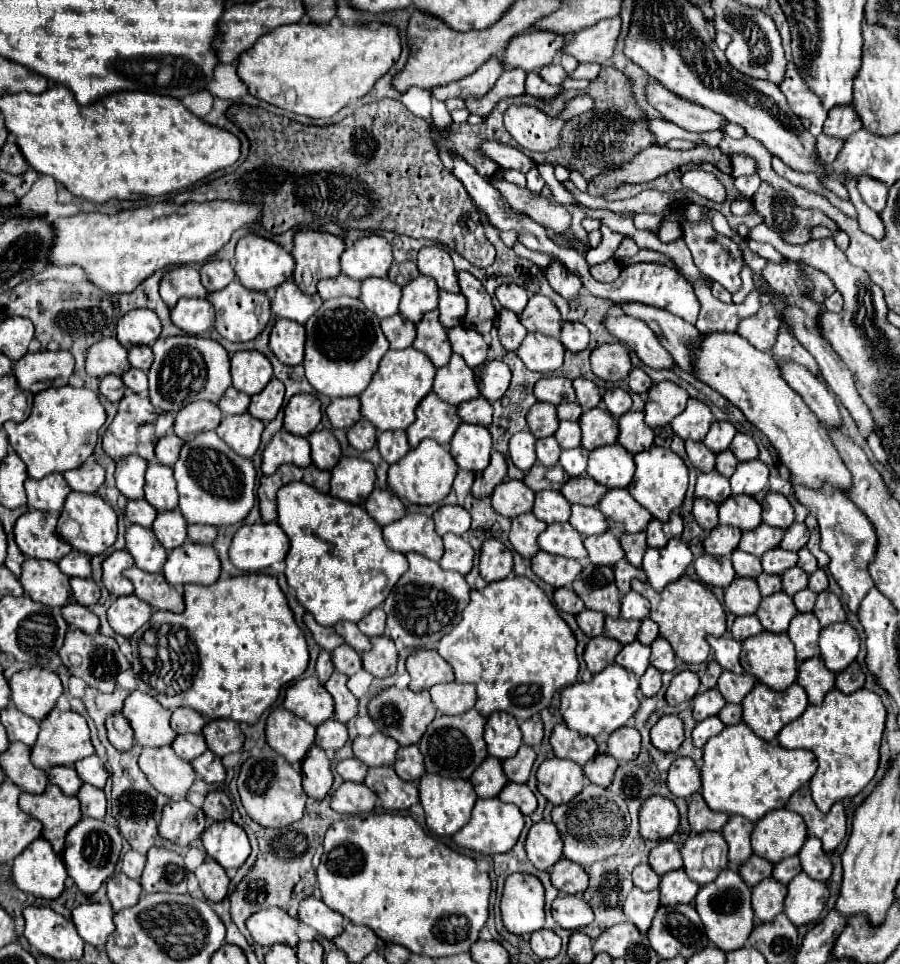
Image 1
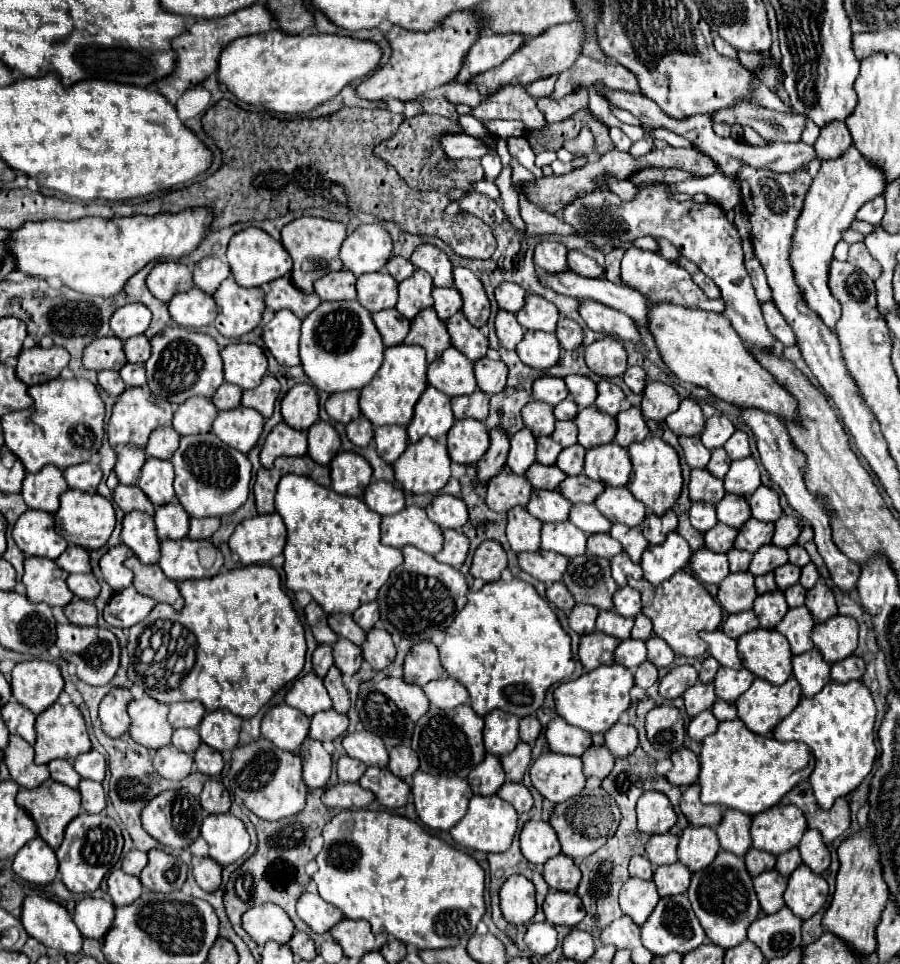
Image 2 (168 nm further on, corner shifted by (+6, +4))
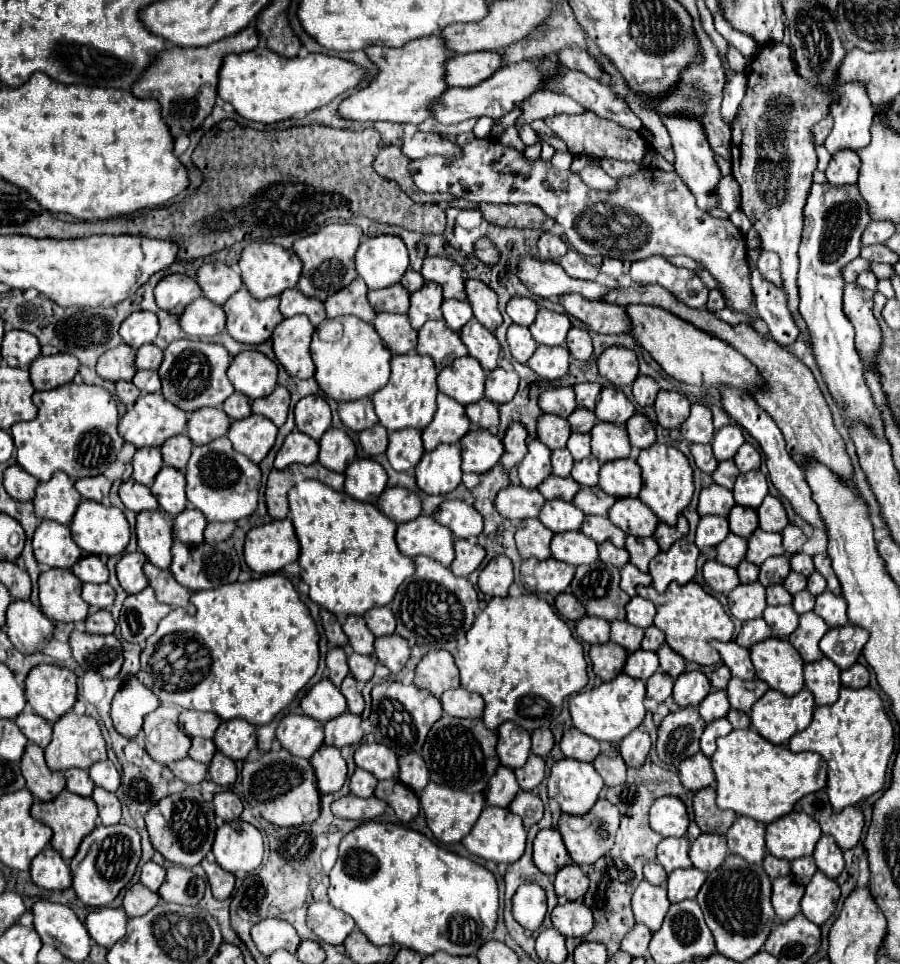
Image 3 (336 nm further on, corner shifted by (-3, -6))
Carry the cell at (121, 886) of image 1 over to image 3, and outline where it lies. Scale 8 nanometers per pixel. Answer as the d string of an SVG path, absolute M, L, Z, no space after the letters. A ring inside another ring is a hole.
M134 883L124 893L124 911L128 917L140 917L140 915L148 913L158 901L160 901L158 893L146 889L140 883Z

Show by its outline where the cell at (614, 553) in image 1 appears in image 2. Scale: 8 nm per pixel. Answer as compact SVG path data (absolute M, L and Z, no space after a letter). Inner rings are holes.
M595 533L587 539L587 551L599 557L615 557L621 551L621 545L609 533Z

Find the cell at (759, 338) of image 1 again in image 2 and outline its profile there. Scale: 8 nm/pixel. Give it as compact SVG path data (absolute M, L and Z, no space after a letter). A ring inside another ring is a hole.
M753 257L753 259L745 261L745 267L747 267L749 275L751 275L751 281L753 281L753 287L755 287L755 293L757 293L757 297L759 297L759 301L765 303L767 299L771 299L771 289L769 289L769 285L767 285L765 271L763 271L759 259Z

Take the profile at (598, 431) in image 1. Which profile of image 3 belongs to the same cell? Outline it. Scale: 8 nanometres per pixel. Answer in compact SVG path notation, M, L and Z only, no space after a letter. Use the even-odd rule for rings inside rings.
M598 421L592 431L592 455L600 461L614 461L630 455L630 441L624 425L612 425Z

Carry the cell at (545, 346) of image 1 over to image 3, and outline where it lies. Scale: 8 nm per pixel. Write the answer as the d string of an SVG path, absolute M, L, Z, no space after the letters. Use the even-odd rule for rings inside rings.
M538 345L534 355L528 359L528 367L538 373L544 379L562 379L568 373L570 365L570 353L566 347L548 347L548 345Z

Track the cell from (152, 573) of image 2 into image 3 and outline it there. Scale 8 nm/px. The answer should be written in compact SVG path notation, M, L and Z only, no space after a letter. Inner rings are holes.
M144 563L144 575L148 577L148 585L154 589L156 599L160 603L166 603L170 607L182 607L190 615L194 615L194 611L196 611L194 605L190 609L192 591L182 587L180 583L176 583L176 579L172 577L170 571L162 571L162 569L154 567L152 563Z

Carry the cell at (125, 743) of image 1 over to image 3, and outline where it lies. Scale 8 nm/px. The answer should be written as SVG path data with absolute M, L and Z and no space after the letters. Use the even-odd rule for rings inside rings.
M136 677L124 681L122 689L112 701L112 721L114 729L124 737L136 737L142 729L142 719L146 713L158 707L156 695L146 689Z

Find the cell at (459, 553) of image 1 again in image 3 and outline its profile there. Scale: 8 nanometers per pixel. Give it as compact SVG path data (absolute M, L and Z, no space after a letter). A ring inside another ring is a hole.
M454 539L454 551L456 551L456 557L454 557L450 569L458 577L468 577L482 563L482 559L486 555L486 551L480 545L476 545L468 539Z

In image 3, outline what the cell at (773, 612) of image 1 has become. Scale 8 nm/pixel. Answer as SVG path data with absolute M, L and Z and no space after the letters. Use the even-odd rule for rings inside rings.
M790 605L766 607L764 609L764 621L770 625L774 637L786 639L798 627L798 613Z

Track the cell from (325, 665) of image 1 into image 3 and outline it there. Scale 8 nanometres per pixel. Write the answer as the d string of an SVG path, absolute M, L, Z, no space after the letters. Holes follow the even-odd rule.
M330 649L326 655L326 667L330 671L330 681L340 687L342 679L348 675L348 663L346 663L346 653L342 649Z

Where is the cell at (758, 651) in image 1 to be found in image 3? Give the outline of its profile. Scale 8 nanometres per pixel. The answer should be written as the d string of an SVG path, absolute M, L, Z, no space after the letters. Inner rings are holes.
M770 637L762 643L756 643L750 647L750 657L756 669L756 677L766 681L772 689L774 681L776 691L784 695L796 695L804 687L804 661L786 639Z

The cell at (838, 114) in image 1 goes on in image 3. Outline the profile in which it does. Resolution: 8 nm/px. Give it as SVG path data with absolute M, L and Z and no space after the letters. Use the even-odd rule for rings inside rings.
M840 149L840 153L834 153L830 159L830 165L826 169L828 183L832 185L852 185L858 179L860 169L860 157L852 149Z

